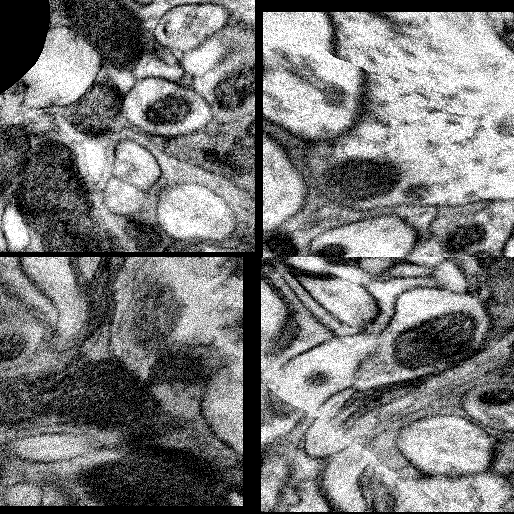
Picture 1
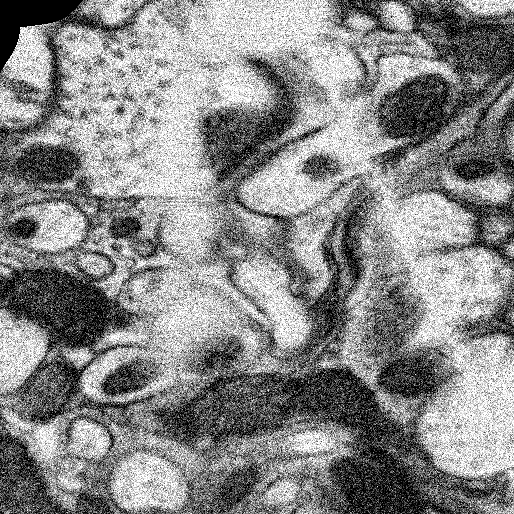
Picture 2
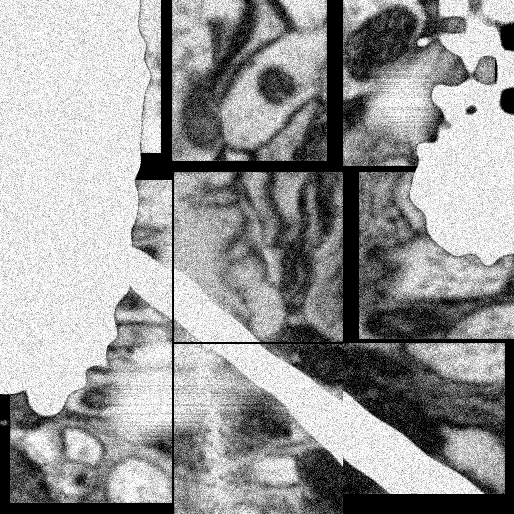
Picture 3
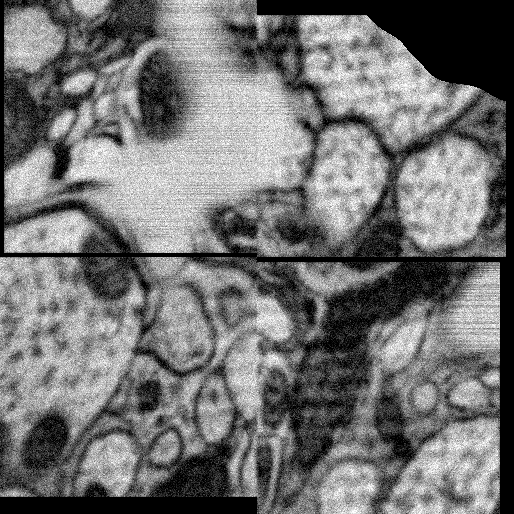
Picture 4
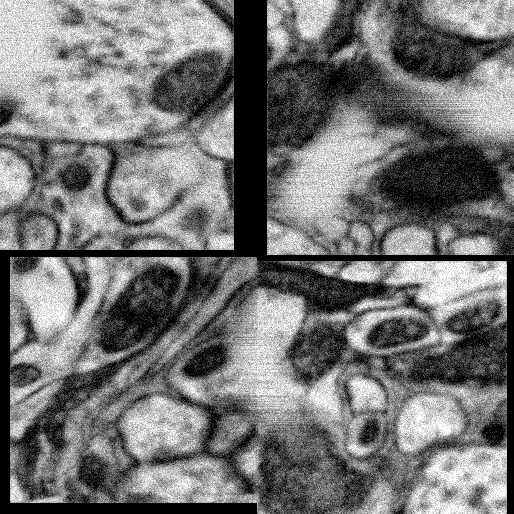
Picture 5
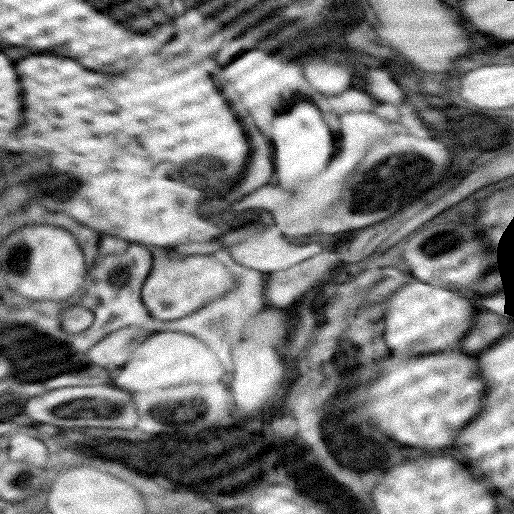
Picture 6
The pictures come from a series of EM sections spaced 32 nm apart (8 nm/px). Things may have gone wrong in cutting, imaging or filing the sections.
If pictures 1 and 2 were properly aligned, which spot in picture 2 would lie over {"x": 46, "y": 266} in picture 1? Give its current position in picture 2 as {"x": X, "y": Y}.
{"x": 259, "y": 285}

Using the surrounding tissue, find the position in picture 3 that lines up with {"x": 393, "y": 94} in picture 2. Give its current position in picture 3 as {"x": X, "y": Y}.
{"x": 354, "y": 30}

